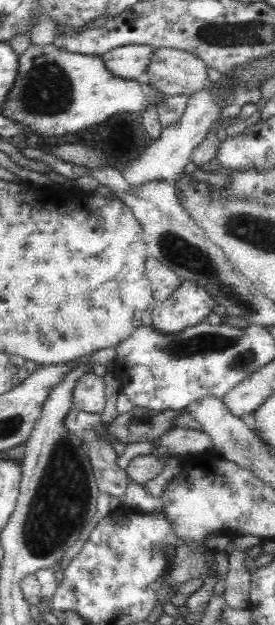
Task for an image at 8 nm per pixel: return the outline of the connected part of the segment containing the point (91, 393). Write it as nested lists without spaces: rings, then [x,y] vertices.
[[[90,370],[86,372],[72,390],[72,408],[84,412],[101,412],[106,402],[106,384],[104,378],[98,377]]]

